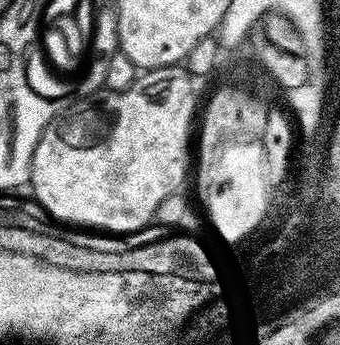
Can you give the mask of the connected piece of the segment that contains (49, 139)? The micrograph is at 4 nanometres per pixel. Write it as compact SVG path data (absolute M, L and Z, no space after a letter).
M182 64L166 65L160 69L149 69L140 72L139 76L125 91L113 91L104 88L98 93L92 93L89 97L82 97L73 105L67 106L62 113L58 113L45 127L37 147L33 151L31 160L31 180L29 189L35 192L37 200L43 204L43 209L48 218L56 217L59 221L72 221L75 225L92 225L95 229L108 229L111 233L135 233L143 229L147 224L154 222L155 212L161 201L176 192L179 184L187 177L187 148L191 145L191 120L195 117L195 85L190 73Z

